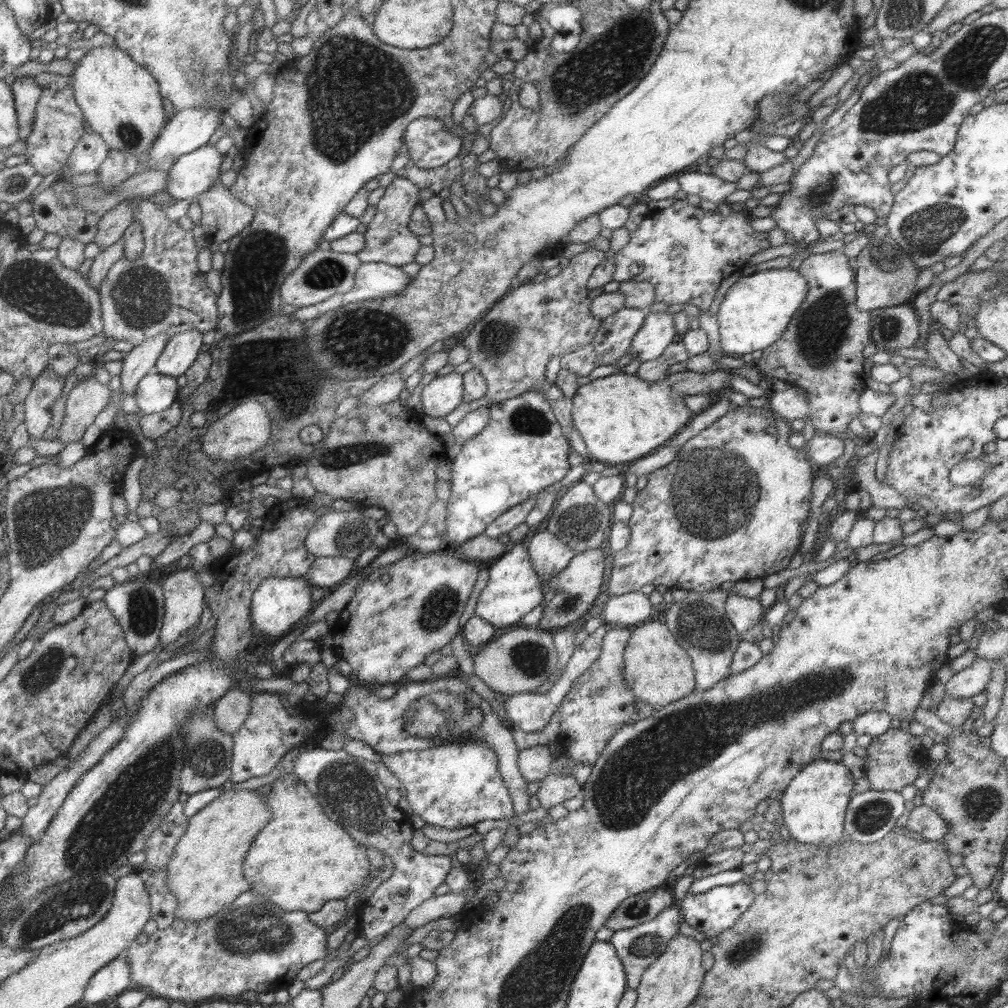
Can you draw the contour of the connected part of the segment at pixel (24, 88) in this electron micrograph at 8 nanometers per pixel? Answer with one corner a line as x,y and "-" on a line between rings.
15,77
11,84
14,109
18,122
18,136
26,140
32,132
35,118
35,105
42,88
35,84
33,77

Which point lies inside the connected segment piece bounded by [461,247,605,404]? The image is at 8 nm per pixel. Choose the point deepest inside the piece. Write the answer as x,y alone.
510,344

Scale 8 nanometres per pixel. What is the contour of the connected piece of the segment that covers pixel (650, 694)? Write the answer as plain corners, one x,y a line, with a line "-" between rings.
648,621
631,628
623,654
624,680
637,700
654,708
665,706
685,697
694,690
691,660
675,641
665,624

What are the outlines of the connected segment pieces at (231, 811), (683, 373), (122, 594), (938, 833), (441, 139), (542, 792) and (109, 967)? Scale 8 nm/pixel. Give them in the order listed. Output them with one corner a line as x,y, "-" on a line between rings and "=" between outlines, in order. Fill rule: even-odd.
255,790
224,791
188,818
183,836
167,863
166,888
177,900
175,919
203,920
249,890
241,866
255,834
271,820
271,810
=
722,368
705,373
684,369
675,373
668,372
662,380
648,382
639,379
636,375
621,371
602,378
584,381
571,397
572,428
579,433
581,440
585,443
587,452
591,454
590,460
599,460
606,464
609,462
608,466
634,461
647,456
657,446
666,444
695,417
695,413
686,408
683,396
720,393
721,390
729,387
729,375
731,375
731,369
=
138,576
132,581
114,583
105,591
102,601
119,624
125,645
132,651
133,656
145,655
158,644
164,618
164,598
159,582
148,576
=
914,806
908,813
908,819
903,827
919,833
927,840
939,840
947,834
947,823
928,806
=
437,117
411,120
402,140
414,166
433,170
452,160
461,149
461,138
452,132
=
551,772
539,782
536,792
541,807
551,809
555,804
569,800
582,791
572,775
553,775
=
124,951
93,973
83,991
82,1000
88,1006
99,1003
101,1005
103,1002
114,1000
130,987
132,987
131,972

